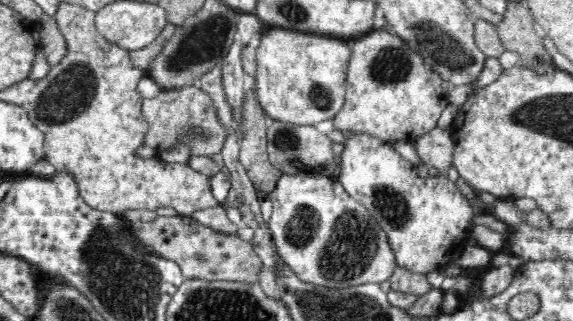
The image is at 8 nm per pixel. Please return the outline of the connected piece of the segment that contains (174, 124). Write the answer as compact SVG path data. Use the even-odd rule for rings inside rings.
M196 83L178 89L161 90L152 99L143 98L141 112L149 125L145 141L148 141L148 147L152 148L155 154L175 146L178 142L184 142L192 149L193 155L205 155L211 158L212 155L218 155L222 151L224 139L226 139L226 128L220 124L212 98L198 88ZM188 128L198 128L198 135L192 135L192 137L185 135Z

